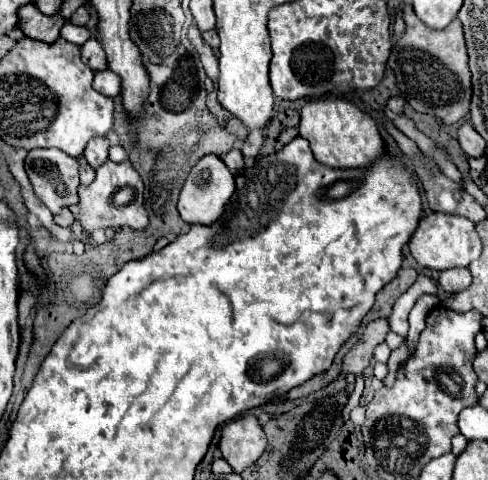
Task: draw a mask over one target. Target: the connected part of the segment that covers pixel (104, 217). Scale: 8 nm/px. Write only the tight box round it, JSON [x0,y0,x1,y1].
[75,160,149,234]

